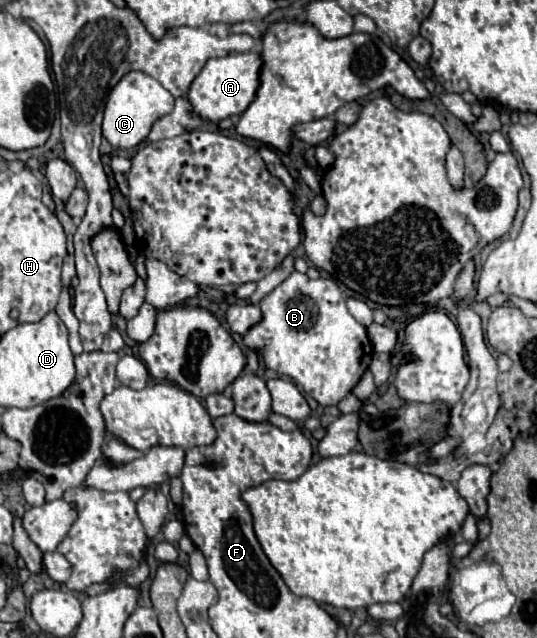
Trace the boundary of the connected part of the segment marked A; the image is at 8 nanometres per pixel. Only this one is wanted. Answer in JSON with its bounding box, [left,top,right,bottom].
[186,51,262,123]

